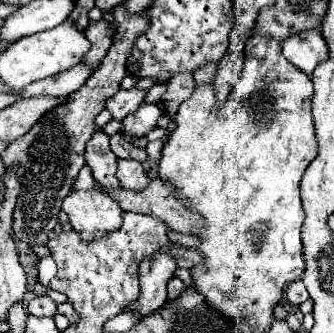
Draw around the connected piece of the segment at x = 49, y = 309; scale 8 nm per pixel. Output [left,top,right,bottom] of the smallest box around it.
[26,296,56,316]

